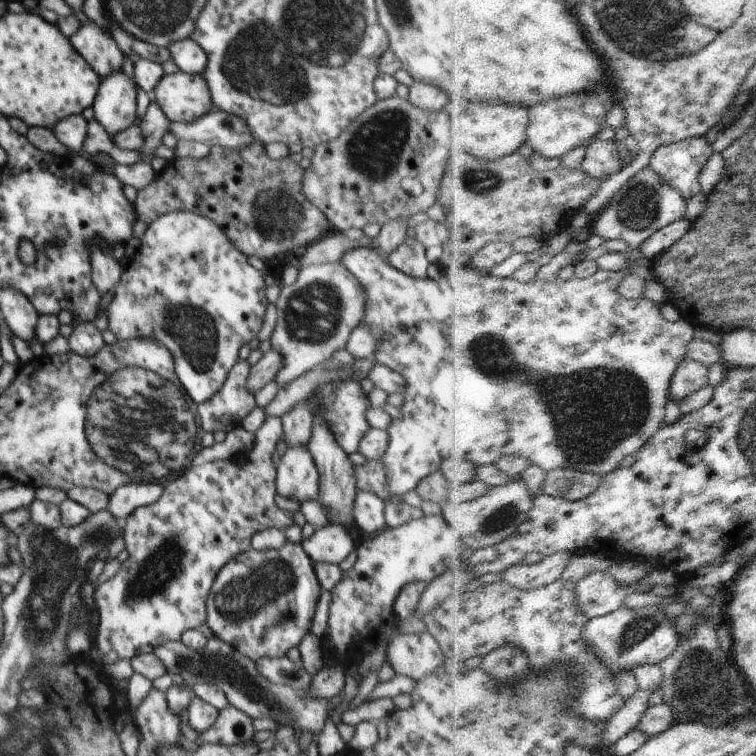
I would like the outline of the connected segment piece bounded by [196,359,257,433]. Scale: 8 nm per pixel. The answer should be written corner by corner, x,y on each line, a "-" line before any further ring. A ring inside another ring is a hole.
238,359
230,370
224,386
206,402
199,403
196,412
205,432
230,432
242,427
244,418
257,407
254,394
246,388
250,364

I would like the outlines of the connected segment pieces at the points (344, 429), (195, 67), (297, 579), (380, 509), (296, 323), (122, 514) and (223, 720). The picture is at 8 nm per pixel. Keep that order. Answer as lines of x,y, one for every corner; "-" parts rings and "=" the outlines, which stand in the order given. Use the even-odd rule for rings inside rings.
340,380
340,382
328,382
328,384
316,385
310,398
304,400
310,408
310,414
316,416
320,412
320,416
326,420
334,440
338,446
346,452
353,454
359,450
359,442
371,427
366,420
366,410
370,408
370,401
366,392
360,388
358,380
=
186,39
172,42
167,46
174,64
188,74
203,74
208,64
208,56
194,40
=
288,541
280,550
250,549
226,566
220,568
206,600
207,625
220,640
230,644
250,660
286,657
288,650
298,647
300,641
311,630
311,624
320,598
321,586
316,576
312,559
301,544
=
356,489
356,500
354,500
355,524
368,534
376,534
380,530
386,530
385,502
380,500
372,492
362,492
=
336,262
328,264
310,264
299,269
296,282
282,285
281,295
275,304
277,322
270,338
272,350
278,350
282,356
282,368
274,380
280,387
294,382
302,374
312,369
321,368
326,360
338,350
344,350
352,331
360,326
366,310
366,292
362,284
345,266
=
133,484
120,486
110,496
108,509
114,518
125,521
136,508
154,504
162,496
164,484
=
229,704
219,711
214,726
208,728
206,732
201,732
198,744
208,742
213,746
234,746
250,741
254,734
253,719

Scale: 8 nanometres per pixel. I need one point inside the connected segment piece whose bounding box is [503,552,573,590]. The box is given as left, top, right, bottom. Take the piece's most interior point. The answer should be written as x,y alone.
538,575

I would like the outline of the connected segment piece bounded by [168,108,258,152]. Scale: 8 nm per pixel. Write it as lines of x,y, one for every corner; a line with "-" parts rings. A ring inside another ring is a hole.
216,108
188,124
170,121
168,132
176,136
178,141
194,140
210,147
221,146
240,152
246,150
254,140
258,140
252,136
242,118

